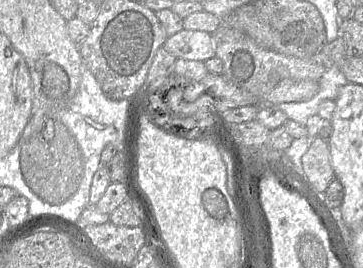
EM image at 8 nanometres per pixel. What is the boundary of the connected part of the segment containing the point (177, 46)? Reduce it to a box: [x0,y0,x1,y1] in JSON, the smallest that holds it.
[163,29,216,62]

